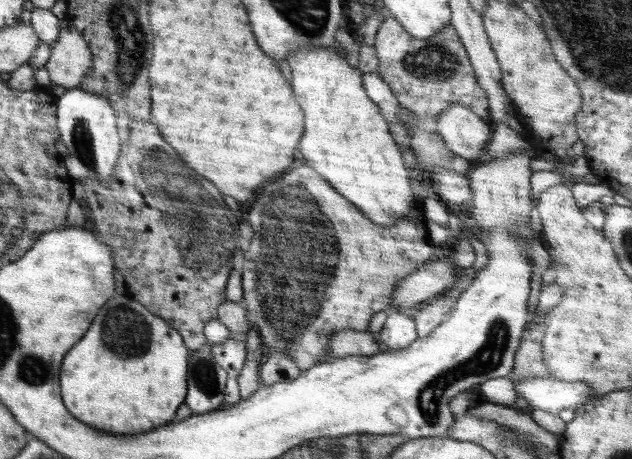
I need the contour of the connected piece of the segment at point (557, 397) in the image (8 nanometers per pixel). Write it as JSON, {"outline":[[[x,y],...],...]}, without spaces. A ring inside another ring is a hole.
{"outline":[[[528,378],[514,381],[516,393],[531,405],[558,414],[562,409],[575,409],[585,404],[593,389],[584,382],[564,381],[558,378]]]}

